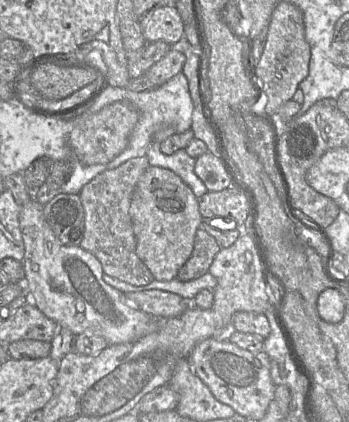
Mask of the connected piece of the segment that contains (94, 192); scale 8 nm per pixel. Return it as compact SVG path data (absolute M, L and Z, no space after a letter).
M145 156L129 159L117 168L98 174L79 193L84 209L84 235L79 246L99 260L106 275L133 286L148 285L155 279L136 254L136 239L129 214L135 186L149 166Z

